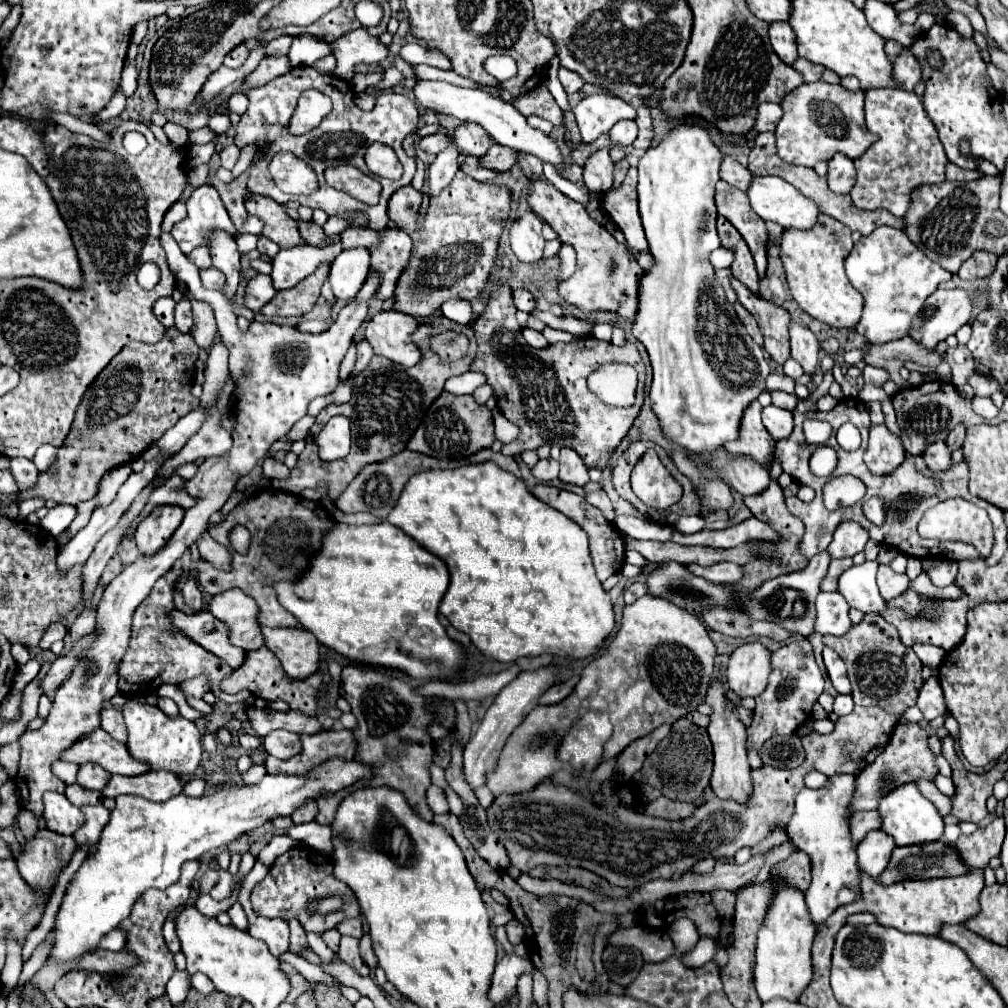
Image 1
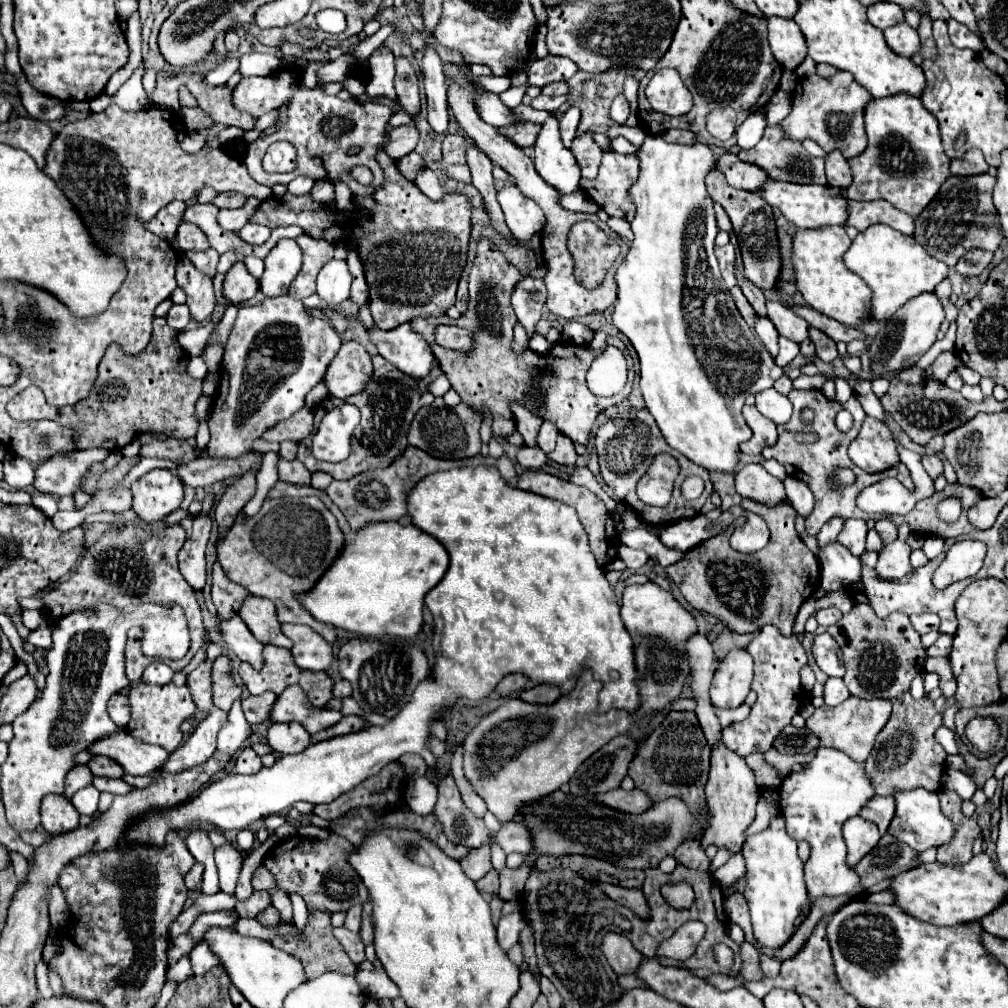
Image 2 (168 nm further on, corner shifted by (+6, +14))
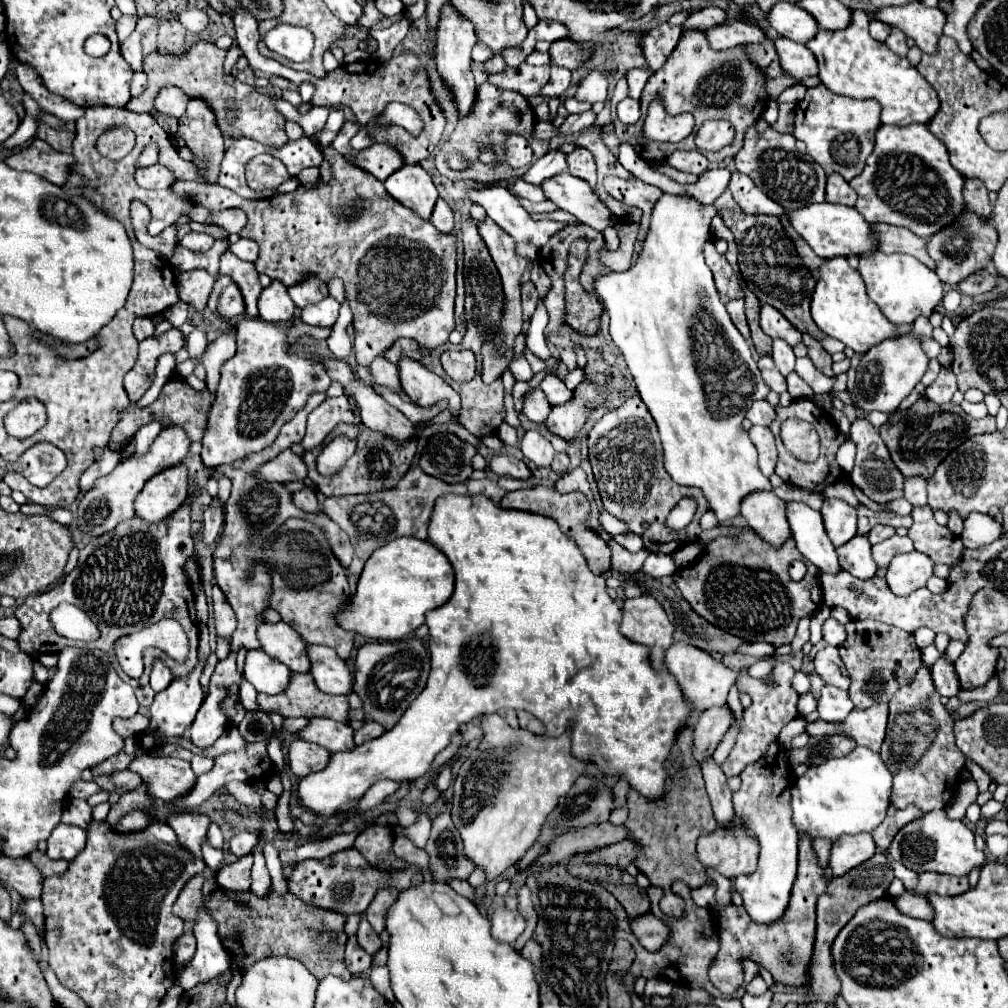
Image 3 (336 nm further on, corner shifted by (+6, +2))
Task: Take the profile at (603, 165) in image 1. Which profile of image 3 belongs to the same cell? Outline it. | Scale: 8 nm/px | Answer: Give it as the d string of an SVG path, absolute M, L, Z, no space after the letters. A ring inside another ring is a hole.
M574 148L566 156L566 162L568 162L568 172L572 176L586 180L592 188L596 186L596 162L586 148Z

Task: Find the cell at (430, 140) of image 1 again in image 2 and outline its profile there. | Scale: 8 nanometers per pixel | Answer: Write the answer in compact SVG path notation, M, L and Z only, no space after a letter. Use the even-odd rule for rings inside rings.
M416 126L392 128L388 136L388 144L384 144L384 150L390 158L402 158L416 148L418 140L420 140L420 132Z

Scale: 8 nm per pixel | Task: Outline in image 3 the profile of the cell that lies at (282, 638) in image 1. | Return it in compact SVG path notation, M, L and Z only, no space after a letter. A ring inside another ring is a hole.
M308 646L312 676L316 686L326 694L348 696L354 686L354 676L348 670L346 662L328 646Z

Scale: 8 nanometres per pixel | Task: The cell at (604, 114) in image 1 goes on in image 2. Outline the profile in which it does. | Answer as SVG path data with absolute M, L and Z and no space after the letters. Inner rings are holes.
M570 106L564 116L560 118L560 132L562 132L562 140L564 140L564 146L570 146L572 138L576 136L576 128L580 124L580 108L578 106Z

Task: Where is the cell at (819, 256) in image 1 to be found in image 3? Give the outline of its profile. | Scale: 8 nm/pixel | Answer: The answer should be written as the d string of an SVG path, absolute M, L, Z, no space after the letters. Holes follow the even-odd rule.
M846 258L824 260L818 274L820 278L812 294L812 318L824 334L844 342L856 354L868 352L882 340L900 336L896 326L880 312L880 308L876 308L876 304L872 304L872 300L868 300L862 276L848 266Z

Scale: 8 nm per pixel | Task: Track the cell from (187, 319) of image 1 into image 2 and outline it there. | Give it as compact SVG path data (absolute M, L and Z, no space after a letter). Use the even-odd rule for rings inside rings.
M174 304L168 312L168 324L170 328L176 328L176 332L182 332L190 324L190 310L186 304Z

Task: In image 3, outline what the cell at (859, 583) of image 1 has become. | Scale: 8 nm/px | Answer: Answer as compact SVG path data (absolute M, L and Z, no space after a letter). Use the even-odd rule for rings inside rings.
M788 502L786 518L798 550L822 572L840 572L838 556L826 536L822 516L804 502Z

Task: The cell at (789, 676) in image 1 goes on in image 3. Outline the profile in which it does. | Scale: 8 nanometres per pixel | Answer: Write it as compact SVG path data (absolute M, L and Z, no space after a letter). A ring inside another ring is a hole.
M778 664L774 670L772 670L772 676L774 676L774 684L764 684L762 680L756 680L756 678L750 678L746 670L740 672L740 678L738 678L738 686L740 686L740 692L748 692L750 698L752 698L752 704L750 708L744 710L744 716L742 716L742 724L740 724L740 732L736 736L736 744L730 752L730 756L726 758L722 770L724 774L730 778L730 776L738 776L740 770L744 770L748 764L760 760L768 746L772 742L776 742L780 730L790 722L794 720L796 716L796 704L798 704L798 694L790 688L790 680L794 676L794 670L790 664Z

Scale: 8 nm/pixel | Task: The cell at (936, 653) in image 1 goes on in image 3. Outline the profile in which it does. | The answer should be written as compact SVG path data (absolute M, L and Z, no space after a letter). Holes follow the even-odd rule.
M918 628L918 630L914 632L914 638L916 638L918 648L922 650L922 648L926 648L928 644L934 642L934 632L932 632L930 628Z

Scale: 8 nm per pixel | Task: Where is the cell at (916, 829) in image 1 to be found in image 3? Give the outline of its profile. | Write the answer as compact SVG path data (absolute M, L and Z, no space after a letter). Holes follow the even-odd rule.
M944 810L928 812L922 816L922 820L906 824L894 836L888 852L894 860L902 862L906 868L910 868L918 874L932 870L932 872L940 872L940 874L968 876L974 868L982 868L988 862L988 856L976 848L972 830L968 830L960 820L948 818L948 814Z

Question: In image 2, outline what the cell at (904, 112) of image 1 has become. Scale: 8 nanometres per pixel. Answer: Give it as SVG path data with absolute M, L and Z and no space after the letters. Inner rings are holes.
M906 92L872 98L864 108L868 146L860 156L848 160L852 184L846 188L850 200L884 198L898 210L916 218L936 196L942 180L950 176L950 158L944 154L936 118L922 106L920 98Z

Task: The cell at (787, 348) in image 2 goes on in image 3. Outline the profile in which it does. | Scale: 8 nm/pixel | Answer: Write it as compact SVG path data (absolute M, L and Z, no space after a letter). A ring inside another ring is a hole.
M774 340L772 342L772 352L774 352L774 362L778 366L778 370L788 376L792 370L794 370L794 352L792 352L792 346L788 346L784 340Z

